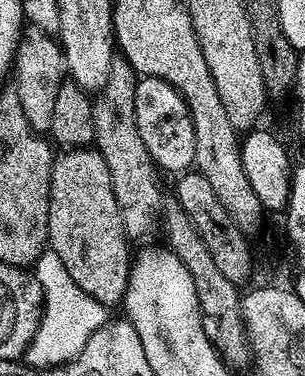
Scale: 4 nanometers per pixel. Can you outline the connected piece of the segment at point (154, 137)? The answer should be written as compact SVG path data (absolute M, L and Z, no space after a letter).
M140 77L134 91L134 115L138 135L142 135L146 151L150 151L161 170L169 169L172 175L179 175L193 168L194 123L188 105L173 85L157 77Z

